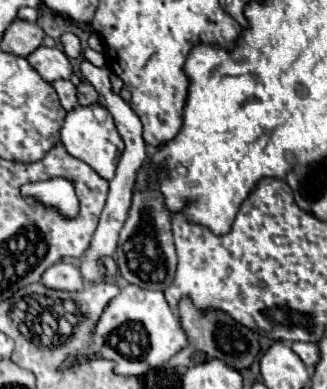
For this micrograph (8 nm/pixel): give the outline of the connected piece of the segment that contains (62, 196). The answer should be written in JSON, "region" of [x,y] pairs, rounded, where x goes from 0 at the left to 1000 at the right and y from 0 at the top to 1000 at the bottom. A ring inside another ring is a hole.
{"region":[[[159,458],[135,468],[104,468],[67,478],[67,504],[104,504],[141,530],[177,535],[196,555],[239,550],[239,509],[226,478],[202,458]]]}

